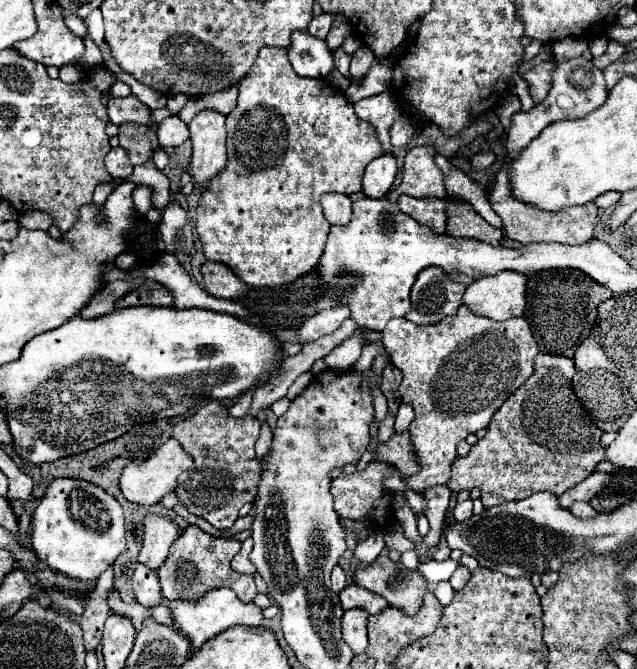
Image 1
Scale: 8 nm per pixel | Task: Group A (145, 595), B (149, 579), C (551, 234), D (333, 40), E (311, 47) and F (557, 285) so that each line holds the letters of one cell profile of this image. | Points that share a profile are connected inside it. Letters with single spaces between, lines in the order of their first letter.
A B
C
D
E
F

